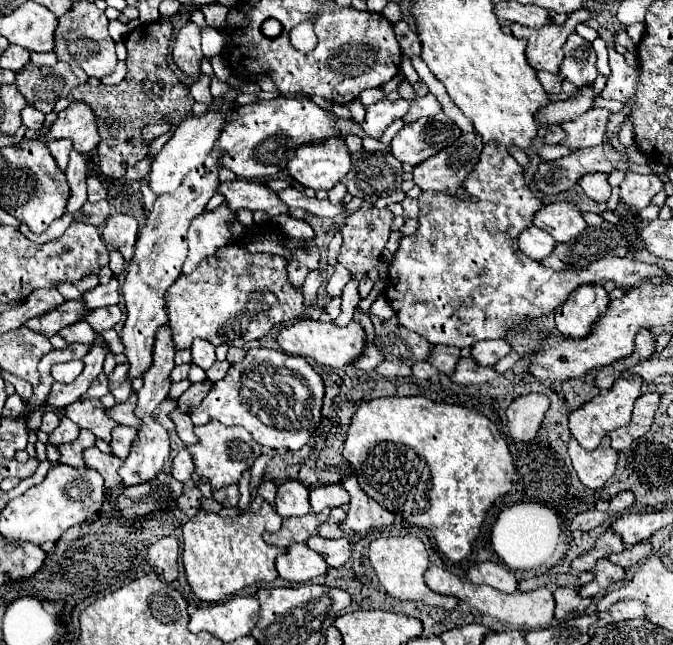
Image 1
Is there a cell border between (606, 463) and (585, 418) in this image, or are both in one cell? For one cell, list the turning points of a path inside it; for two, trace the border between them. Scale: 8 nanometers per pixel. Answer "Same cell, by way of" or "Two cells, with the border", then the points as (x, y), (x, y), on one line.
Two cells, with the border (571, 437), (574, 437), (582, 448), (592, 451), (596, 450), (602, 443), (602, 438), (609, 434)

